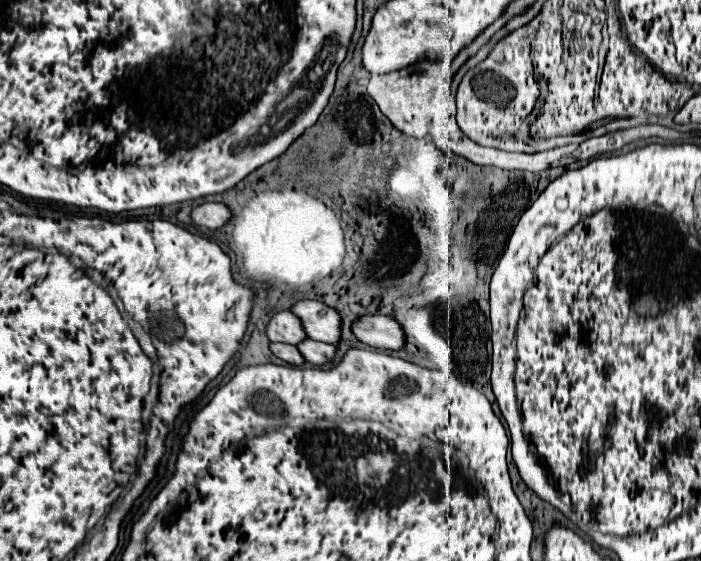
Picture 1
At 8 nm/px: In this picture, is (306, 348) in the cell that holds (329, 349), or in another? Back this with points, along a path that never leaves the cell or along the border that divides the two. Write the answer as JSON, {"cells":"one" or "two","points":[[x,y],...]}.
{"cells":"one","points":[[317,348]]}

